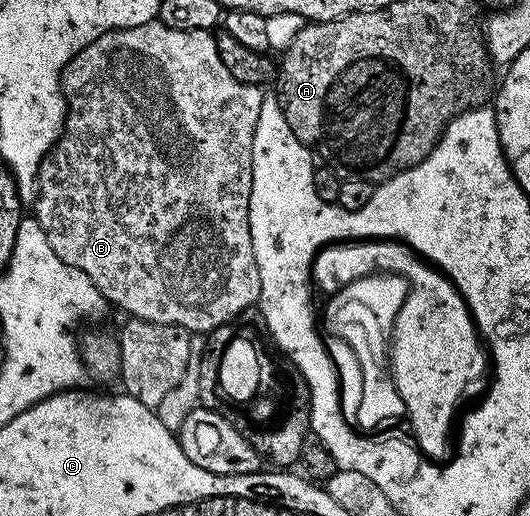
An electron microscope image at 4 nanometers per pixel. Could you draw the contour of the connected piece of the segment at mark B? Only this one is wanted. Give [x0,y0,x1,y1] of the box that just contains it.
[33,18,265,334]

